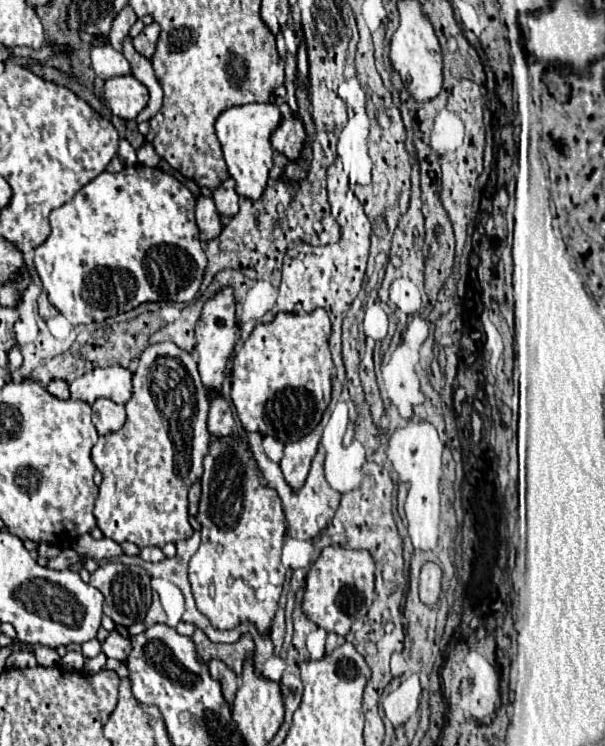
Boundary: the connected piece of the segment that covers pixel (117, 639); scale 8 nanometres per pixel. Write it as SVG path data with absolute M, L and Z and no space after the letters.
M111 631L109 637L105 639L103 643L103 653L107 657L113 657L113 659L119 659L119 661L125 661L131 653L131 643L129 639L121 637L117 631Z

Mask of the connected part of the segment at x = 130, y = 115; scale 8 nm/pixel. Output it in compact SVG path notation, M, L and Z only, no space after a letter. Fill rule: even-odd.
M131 75L113 77L105 81L103 95L113 115L123 117L123 119L135 119L137 113L147 105L147 99L149 99L147 87Z

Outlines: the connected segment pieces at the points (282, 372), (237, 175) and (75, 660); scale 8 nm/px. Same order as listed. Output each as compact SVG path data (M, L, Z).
M315 309L311 313L297 313L297 315L277 313L277 317L271 323L259 323L253 329L253 333L233 359L233 381L231 381L233 383L231 399L247 431L273 435L283 443L291 443L315 429L331 399L333 361L329 353L329 335L331 335L331 321L325 309Z
M249 103L225 109L217 123L215 131L223 147L223 155L227 161L229 175L237 181L237 193L249 199L259 199L265 185L269 171L273 167L273 147L271 147L271 133L279 127L283 121L281 111L275 103Z
M67 651L67 655L63 657L63 661L61 661L61 665L65 667L65 669L71 669L71 671L81 671L81 667L83 667L83 661L85 661L85 657L81 655L81 653L75 653L75 651Z

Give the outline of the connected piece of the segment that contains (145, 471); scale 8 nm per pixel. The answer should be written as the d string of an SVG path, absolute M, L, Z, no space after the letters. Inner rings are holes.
M175 343L147 345L147 349L139 357L139 367L135 371L133 397L127 403L125 425L115 433L99 437L91 453L93 463L103 473L93 513L97 519L97 527L105 537L117 543L131 541L141 549L149 545L163 547L165 543L177 543L179 539L191 537L193 527L189 525L187 493L203 473L203 457L207 455L207 445L211 443L211 435L207 431L207 411L209 401L199 379L195 357L179 349ZM163 417L171 417L171 429Z

